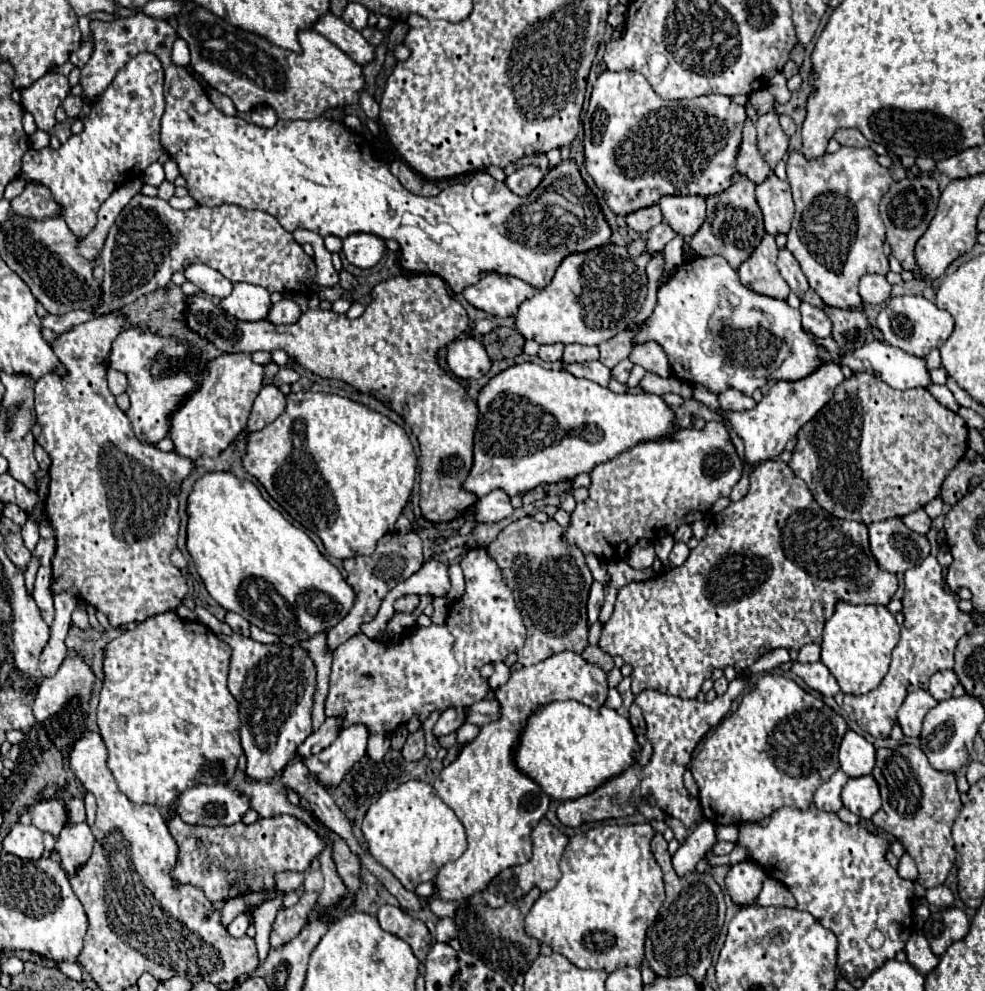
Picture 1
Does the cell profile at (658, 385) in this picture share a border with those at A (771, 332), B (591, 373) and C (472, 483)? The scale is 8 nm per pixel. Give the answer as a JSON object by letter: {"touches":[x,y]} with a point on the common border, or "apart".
{"A":{"touches":[680,380]},"B":"apart","C":{"touches":[652,393]}}

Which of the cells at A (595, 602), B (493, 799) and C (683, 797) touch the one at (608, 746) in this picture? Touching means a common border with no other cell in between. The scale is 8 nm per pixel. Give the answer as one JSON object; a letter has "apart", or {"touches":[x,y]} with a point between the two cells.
{"A":"apart","B":{"touches":[521,732]},"C":{"touches":[599,785]}}

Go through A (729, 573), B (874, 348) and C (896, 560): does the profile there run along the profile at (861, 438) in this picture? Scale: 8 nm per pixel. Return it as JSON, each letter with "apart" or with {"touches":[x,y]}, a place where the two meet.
{"A":{"touches":[819,503]},"B":{"touches":[887,383]},"C":{"touches":[884,519]}}

